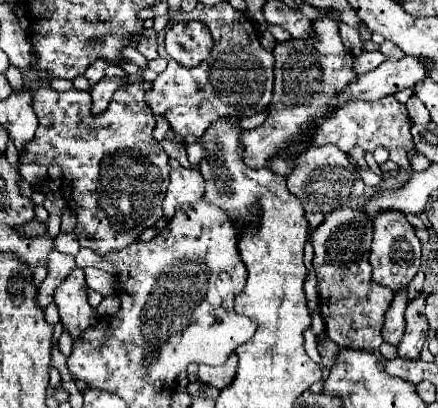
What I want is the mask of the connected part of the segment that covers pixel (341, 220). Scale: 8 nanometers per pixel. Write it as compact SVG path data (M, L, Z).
M343 207L329 213L311 233L311 245L315 251L313 267L319 281L319 311L325 319L327 337L339 347L377 351L383 343L383 315L391 305L393 293L371 277L371 239L373 219L359 207Z

